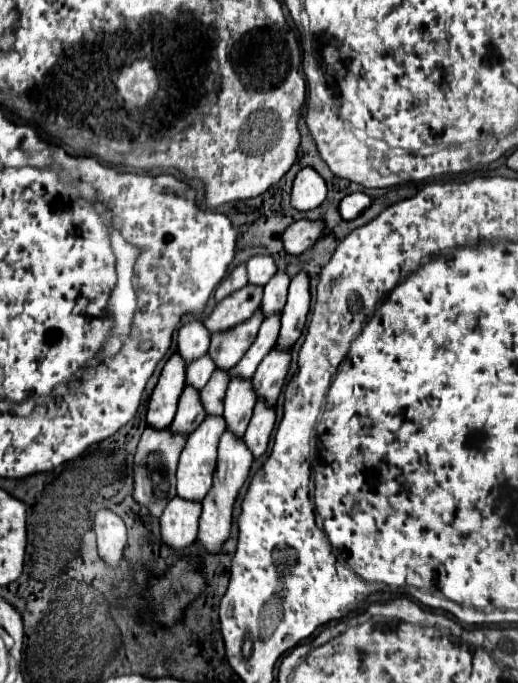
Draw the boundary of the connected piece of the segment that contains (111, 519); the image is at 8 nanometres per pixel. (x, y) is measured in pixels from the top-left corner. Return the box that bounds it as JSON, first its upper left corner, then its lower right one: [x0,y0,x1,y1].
[93,509,127,569]

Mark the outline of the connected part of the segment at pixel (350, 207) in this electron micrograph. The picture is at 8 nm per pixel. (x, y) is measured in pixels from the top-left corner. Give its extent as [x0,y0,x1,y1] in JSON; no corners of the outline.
[339,193,371,221]

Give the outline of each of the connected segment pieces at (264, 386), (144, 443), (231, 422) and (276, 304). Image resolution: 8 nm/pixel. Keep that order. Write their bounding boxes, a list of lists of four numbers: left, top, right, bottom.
[[251,349,291,409],[133,427,181,519],[225,381,255,437],[261,273,289,317]]

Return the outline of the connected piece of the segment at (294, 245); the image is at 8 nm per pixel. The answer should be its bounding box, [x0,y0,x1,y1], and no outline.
[281,219,325,255]

